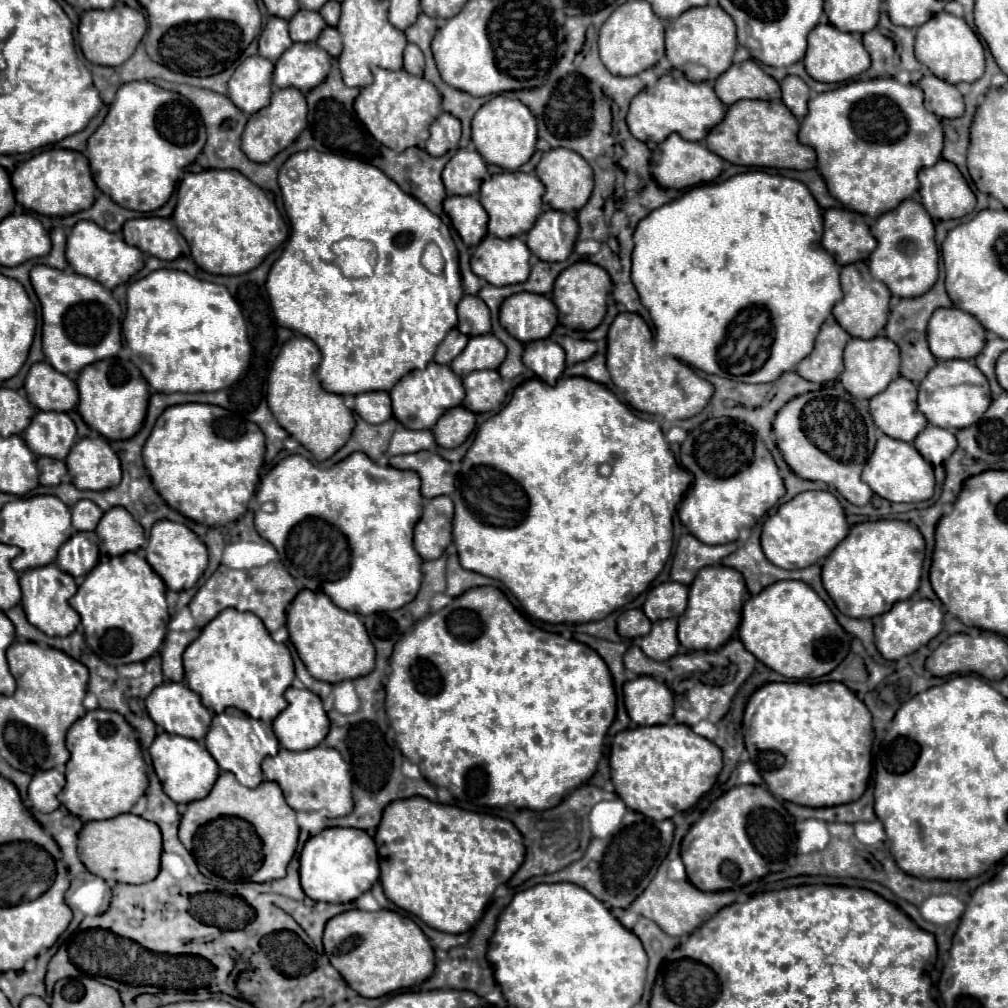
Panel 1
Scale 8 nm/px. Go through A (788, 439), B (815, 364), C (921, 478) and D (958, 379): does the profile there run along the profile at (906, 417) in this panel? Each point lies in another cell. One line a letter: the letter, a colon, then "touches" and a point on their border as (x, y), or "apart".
A: touches (872, 417)
B: apart
C: touches (895, 439)
D: touches (917, 406)

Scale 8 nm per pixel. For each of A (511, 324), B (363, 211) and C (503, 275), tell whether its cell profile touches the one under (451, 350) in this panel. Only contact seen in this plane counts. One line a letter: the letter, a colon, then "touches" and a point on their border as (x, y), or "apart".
A: apart
B: touches (441, 341)
C: apart

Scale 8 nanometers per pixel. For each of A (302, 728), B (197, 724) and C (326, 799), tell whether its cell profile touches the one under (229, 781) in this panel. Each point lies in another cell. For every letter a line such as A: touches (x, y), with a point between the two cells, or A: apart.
A: apart
B: apart
C: touches (282, 794)

